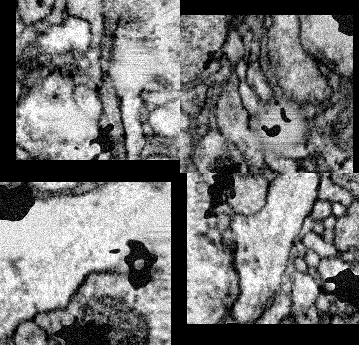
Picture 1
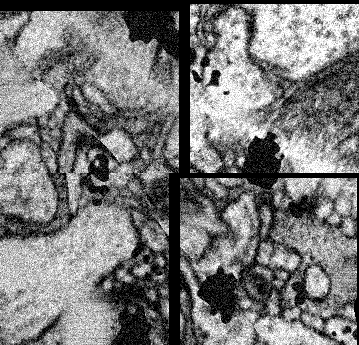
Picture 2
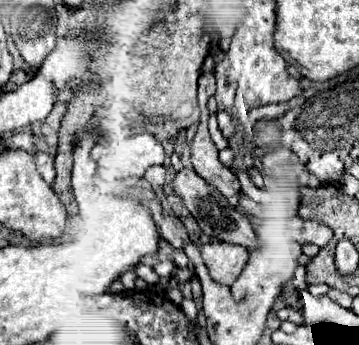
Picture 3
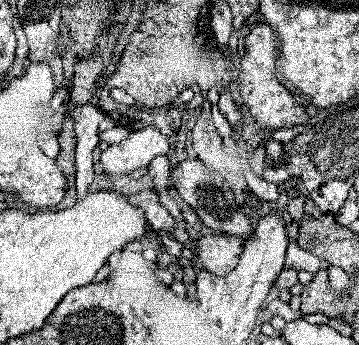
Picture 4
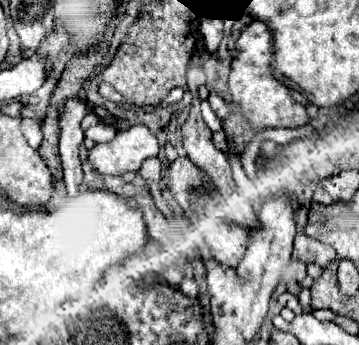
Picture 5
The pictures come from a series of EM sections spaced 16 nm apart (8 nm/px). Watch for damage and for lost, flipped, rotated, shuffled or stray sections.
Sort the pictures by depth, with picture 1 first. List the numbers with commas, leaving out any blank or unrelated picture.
1, 4, 5, 3, 2

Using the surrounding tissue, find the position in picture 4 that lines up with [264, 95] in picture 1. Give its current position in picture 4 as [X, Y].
[237, 122]

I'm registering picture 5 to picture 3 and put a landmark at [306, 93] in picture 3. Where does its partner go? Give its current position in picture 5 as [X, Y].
[316, 122]

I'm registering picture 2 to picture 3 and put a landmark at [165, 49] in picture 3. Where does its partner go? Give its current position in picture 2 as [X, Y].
[121, 30]

